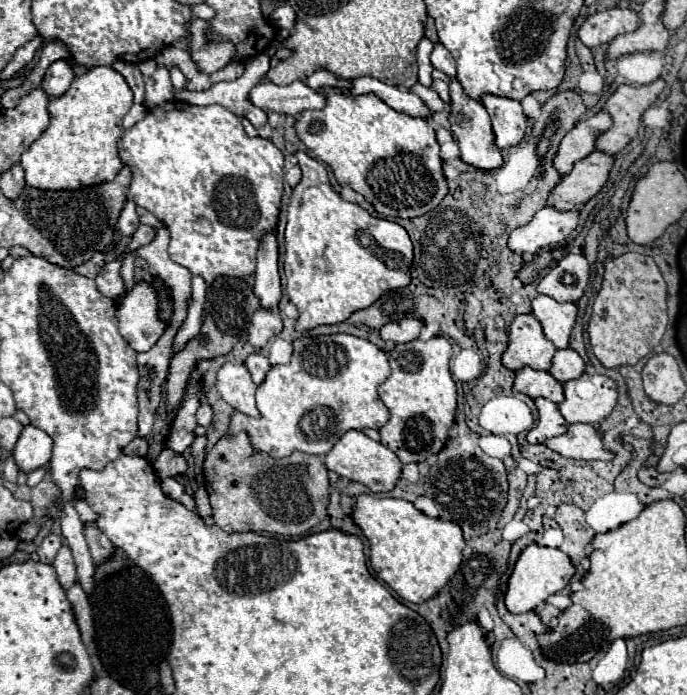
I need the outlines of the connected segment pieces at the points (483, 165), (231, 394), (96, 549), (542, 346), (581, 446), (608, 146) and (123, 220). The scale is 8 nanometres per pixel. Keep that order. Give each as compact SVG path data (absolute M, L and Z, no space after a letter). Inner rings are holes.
M453 77L449 81L449 93L451 93L451 113L449 113L449 123L451 123L451 133L455 137L455 141L459 143L461 149L461 159L477 169L497 169L501 167L503 159L501 159L501 151L499 147L493 143L493 129L491 129L491 121L489 121L489 113L485 111L483 103L469 97L461 83L457 81L457 77Z
M225 363L217 371L217 391L219 395L237 411L257 417L259 411L255 407L255 389L257 385L253 383L249 371L245 365L233 365Z
M95 523L85 525L85 537L95 563L103 563L103 559L107 559L107 555L111 555L111 551L115 549L113 543L105 537L105 533Z
M533 313L517 315L509 325L509 343L503 353L503 367L511 371L519 371L529 365L533 369L547 371L551 367L551 359L555 355L555 345L543 335L541 323Z
M585 423L569 425L563 435L549 439L545 445L563 457L569 457L569 459L607 461L607 459L615 457L613 453L609 453L601 447L601 433L597 433L593 429L593 425L585 425Z
M657 79L655 83L641 87L619 85L617 91L605 103L605 111L611 115L613 127L597 137L595 149L615 155L629 141L633 141L637 137L641 113L659 97L663 87L665 87L663 79Z
M131 199L125 203L125 207L121 211L121 217L117 221L117 227L119 227L121 235L133 235L137 231L137 227L139 227L139 215L137 215L135 207L137 205Z

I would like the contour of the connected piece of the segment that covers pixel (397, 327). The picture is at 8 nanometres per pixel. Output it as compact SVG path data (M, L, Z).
M403 319L397 323L387 323L385 327L381 327L379 335L383 341L393 341L393 343L409 343L415 341L419 337L423 323L419 323L419 319Z

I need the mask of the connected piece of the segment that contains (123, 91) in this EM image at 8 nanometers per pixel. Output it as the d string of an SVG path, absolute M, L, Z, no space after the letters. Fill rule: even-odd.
M93 67L85 75L75 77L65 95L49 101L49 127L43 135L21 155L21 167L25 171L27 185L41 191L75 191L89 185L99 185L115 179L119 169L123 167L117 145L123 129L123 117L133 105L133 91L127 81L111 67Z

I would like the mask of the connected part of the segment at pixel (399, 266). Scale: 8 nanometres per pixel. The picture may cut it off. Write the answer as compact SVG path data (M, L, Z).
M297 151L295 155L299 159L299 167L303 169L303 179L297 187L293 187L293 195L287 207L283 269L287 277L285 293L289 295L289 301L299 309L295 329L297 333L305 333L319 325L343 323L355 311L373 305L383 293L407 287L407 283L411 283L409 267L413 261L413 245L401 225L385 219L375 219L359 205L341 199L339 193L331 187L327 171L319 161L315 161L305 151Z

